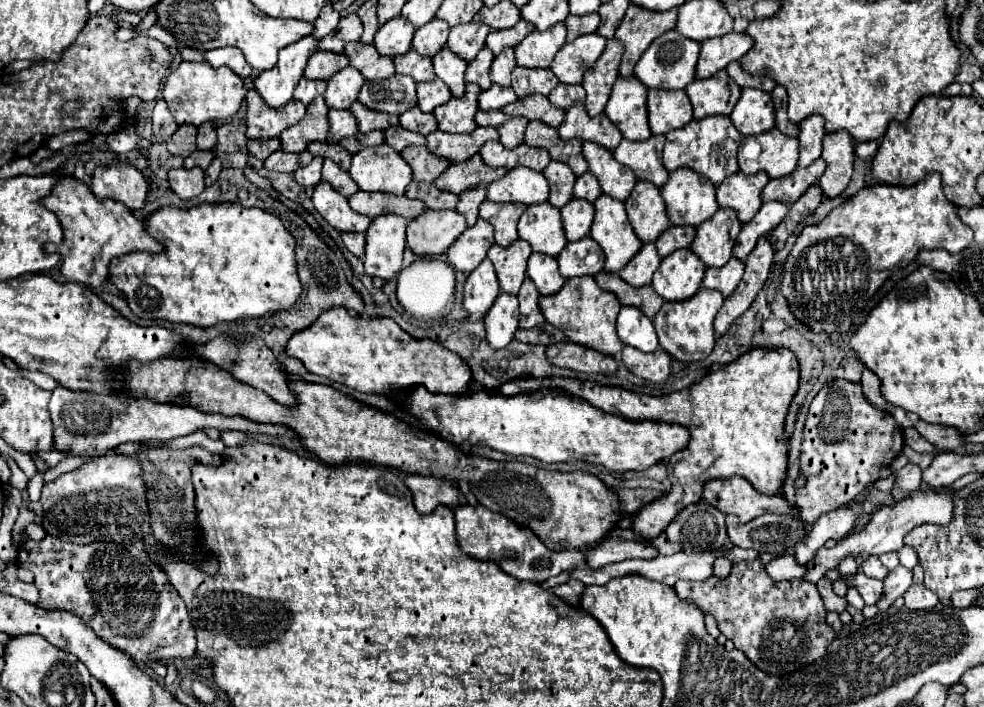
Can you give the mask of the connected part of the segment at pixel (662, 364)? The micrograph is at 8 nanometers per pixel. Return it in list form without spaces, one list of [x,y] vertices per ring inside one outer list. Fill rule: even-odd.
[[[625,347],[623,363],[635,377],[661,383],[669,375],[671,357],[667,353],[663,353],[663,349],[657,349],[655,353],[643,353],[643,351],[639,353],[639,349]]]

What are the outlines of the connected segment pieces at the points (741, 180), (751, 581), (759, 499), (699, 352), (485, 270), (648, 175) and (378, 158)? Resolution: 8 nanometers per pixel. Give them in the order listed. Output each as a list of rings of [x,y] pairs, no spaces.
[[[735,173],[717,187],[717,203],[721,209],[733,209],[741,223],[755,217],[761,207],[761,191],[767,185],[767,173],[743,175]]]
[[[757,559],[733,563],[731,573],[725,579],[719,579],[719,577],[707,577],[703,581],[681,579],[675,583],[673,589],[681,601],[693,603],[703,613],[711,613],[715,617],[721,633],[735,643],[735,649],[745,653],[749,657],[749,661],[757,669],[765,671],[767,675],[791,673],[797,667],[801,669],[803,665],[817,661],[827,651],[827,645],[831,643],[831,639],[837,637],[837,633],[825,621],[825,607],[823,607],[819,591],[813,583],[803,581],[803,579],[791,579],[791,581],[777,583],[767,575],[765,567]]]
[[[743,477],[707,481],[707,485],[703,485],[701,499],[725,515],[737,515],[741,521],[751,521],[763,513],[797,511],[779,495],[771,497],[757,493],[757,489],[751,489],[749,481],[743,481]]]
[[[701,289],[695,293],[695,297],[683,301],[683,303],[665,303],[657,317],[653,319],[653,325],[657,329],[659,345],[677,361],[703,361],[711,355],[715,347],[715,329],[713,329],[713,319],[717,311],[723,305],[723,297],[719,291],[709,291]]]
[[[483,259],[481,265],[467,277],[465,293],[463,293],[463,307],[469,315],[485,315],[493,301],[499,295],[499,283],[495,269],[489,259]]]
[[[653,135],[651,139],[639,143],[623,139],[619,147],[613,151],[613,155],[619,163],[629,167],[639,177],[639,181],[649,181],[655,187],[663,187],[669,177],[661,161],[663,145],[665,145],[663,135]]]
[[[385,143],[355,153],[349,175],[361,191],[381,191],[391,195],[405,195],[407,185],[411,183],[411,167]]]

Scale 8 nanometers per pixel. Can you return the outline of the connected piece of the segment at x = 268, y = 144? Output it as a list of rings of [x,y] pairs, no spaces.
[[[265,139],[265,141],[247,141],[247,149],[253,157],[265,161],[271,153],[281,149],[281,141],[279,139]]]

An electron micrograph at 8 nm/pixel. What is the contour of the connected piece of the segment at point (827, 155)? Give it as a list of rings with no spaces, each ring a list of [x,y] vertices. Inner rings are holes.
[[[839,131],[839,133],[827,133],[823,137],[823,155],[827,163],[825,173],[819,179],[819,187],[827,197],[839,197],[843,189],[847,187],[851,173],[853,173],[853,141],[851,135]]]

